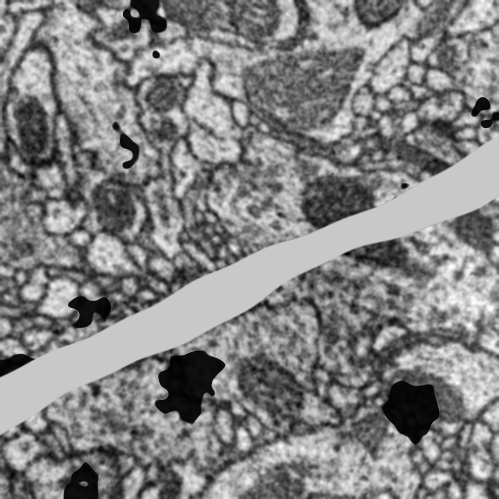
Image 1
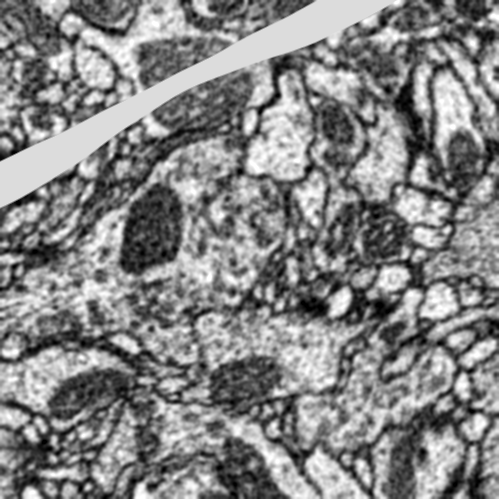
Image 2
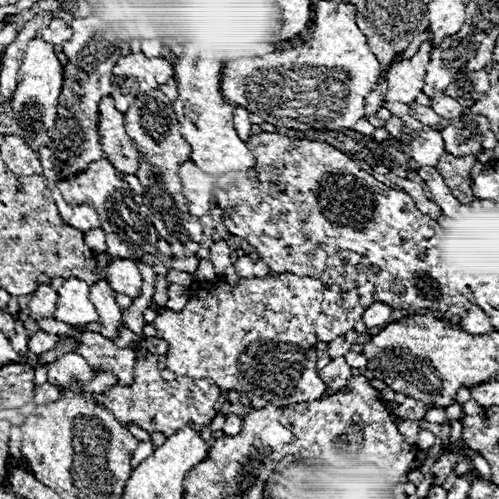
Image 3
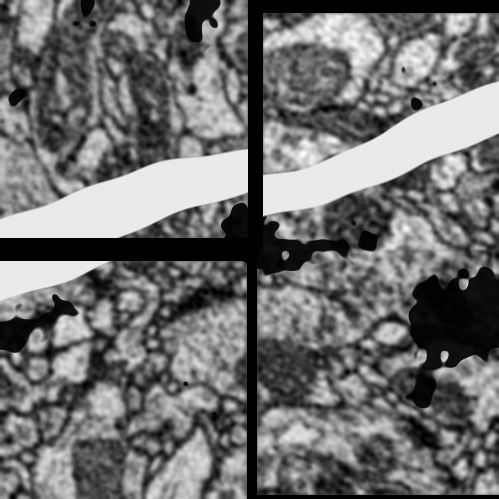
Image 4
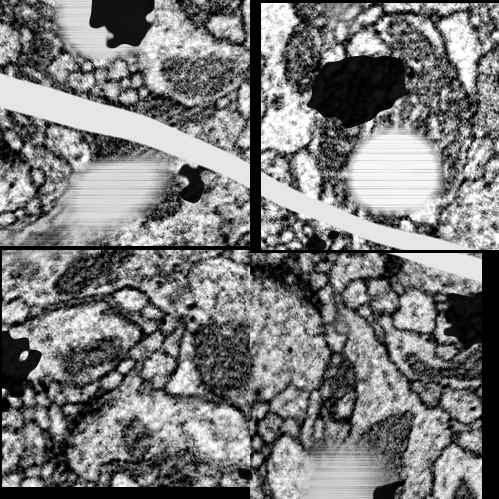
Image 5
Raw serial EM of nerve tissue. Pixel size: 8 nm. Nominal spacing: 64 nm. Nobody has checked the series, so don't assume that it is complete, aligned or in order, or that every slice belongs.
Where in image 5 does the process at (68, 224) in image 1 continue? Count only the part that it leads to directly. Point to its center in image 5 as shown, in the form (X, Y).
(430, 131)

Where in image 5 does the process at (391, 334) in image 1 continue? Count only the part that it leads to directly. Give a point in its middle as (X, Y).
(128, 299)

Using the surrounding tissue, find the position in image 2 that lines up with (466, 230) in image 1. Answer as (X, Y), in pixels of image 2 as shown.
(58, 248)

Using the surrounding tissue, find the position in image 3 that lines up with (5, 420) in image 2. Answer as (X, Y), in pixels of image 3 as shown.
(495, 399)

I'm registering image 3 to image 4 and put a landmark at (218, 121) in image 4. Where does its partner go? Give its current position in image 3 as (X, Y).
(226, 152)

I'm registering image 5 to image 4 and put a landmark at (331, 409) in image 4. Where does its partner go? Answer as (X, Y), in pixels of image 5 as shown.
(178, 396)

